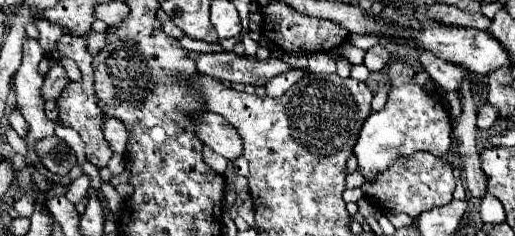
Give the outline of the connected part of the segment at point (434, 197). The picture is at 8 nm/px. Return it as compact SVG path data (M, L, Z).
M418 151L416 155L410 157L398 157L398 161L394 161L394 165L386 169L386 173L378 173L374 181L364 181L360 189L364 197L370 199L380 211L394 209L398 213L406 213L416 219L420 213L452 201L452 193L454 193L452 165L426 151Z

